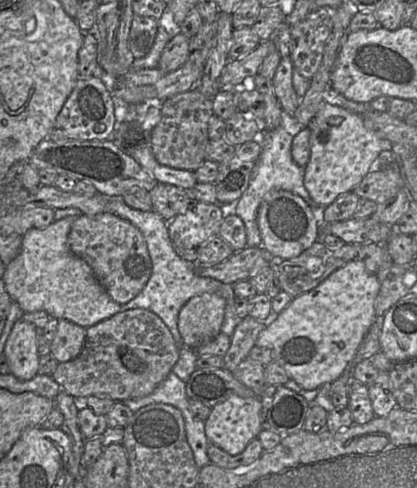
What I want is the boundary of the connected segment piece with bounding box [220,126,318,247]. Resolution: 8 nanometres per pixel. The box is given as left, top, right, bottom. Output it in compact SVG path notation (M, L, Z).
M282 126L272 131L261 131L258 140L260 140L262 151L251 174L248 188L238 200L238 204L220 204L224 218L230 214L236 214L243 220L248 247L259 247L262 245L258 226L259 208L266 195L271 191L289 191L303 198L310 207L318 206L313 202L304 186L304 168L298 166L292 158L291 147L293 138Z

